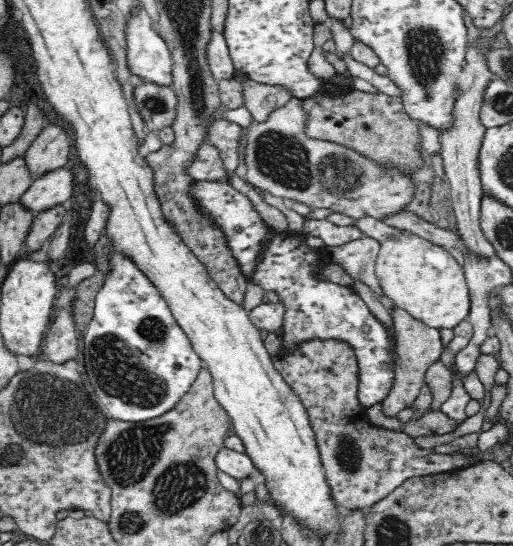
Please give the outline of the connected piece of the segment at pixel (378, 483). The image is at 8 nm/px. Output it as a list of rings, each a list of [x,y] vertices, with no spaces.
[[[311,339],[298,342],[288,348],[288,353],[284,349],[283,352],[274,355],[273,365],[294,389],[308,411],[331,493],[335,502],[344,508],[350,508],[352,511],[354,508],[367,511],[374,502],[386,498],[394,488],[398,488],[400,484],[413,476],[428,476],[466,469],[486,461],[474,458],[473,454],[436,453],[434,448],[420,447],[411,436],[402,431],[372,424],[367,417],[366,408],[358,400],[359,366],[356,353],[349,342],[341,339]]]

